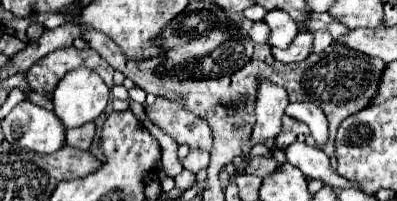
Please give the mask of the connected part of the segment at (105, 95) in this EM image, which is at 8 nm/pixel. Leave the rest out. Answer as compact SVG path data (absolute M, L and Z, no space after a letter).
M78 67L68 71L54 91L54 113L60 117L64 127L80 127L94 121L108 105L110 89L102 77L88 69Z

